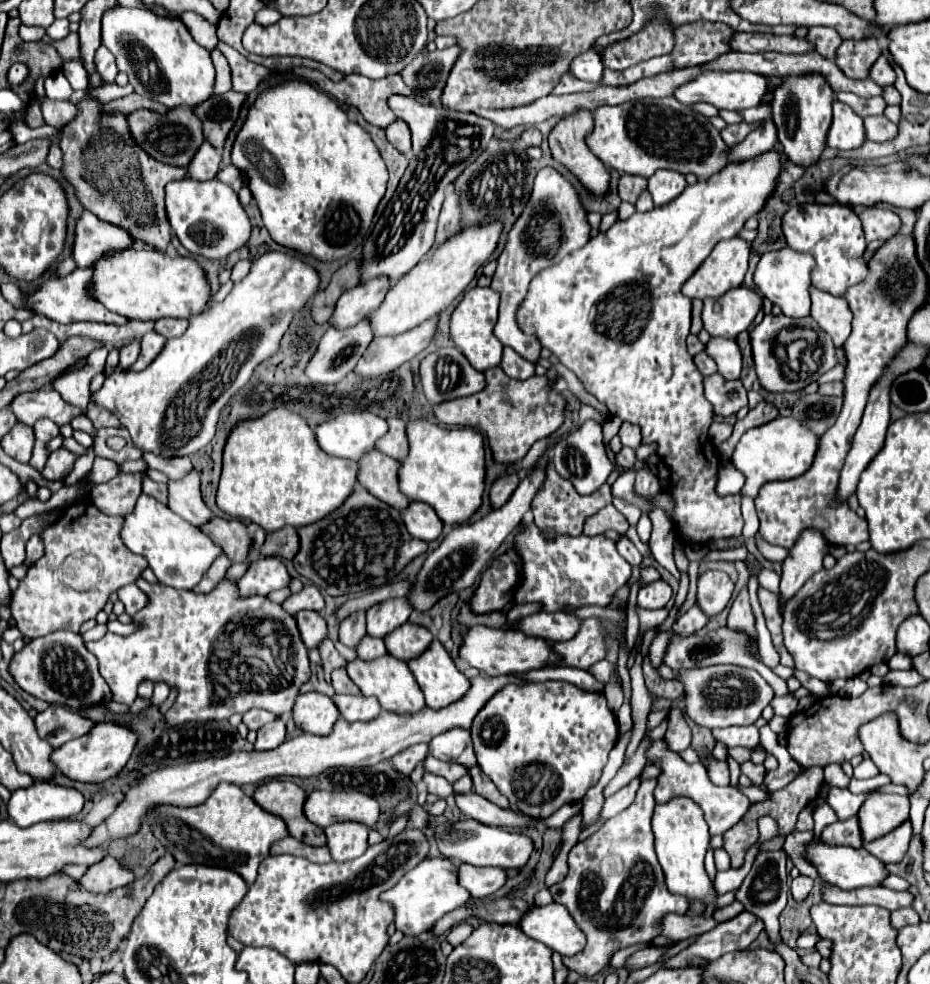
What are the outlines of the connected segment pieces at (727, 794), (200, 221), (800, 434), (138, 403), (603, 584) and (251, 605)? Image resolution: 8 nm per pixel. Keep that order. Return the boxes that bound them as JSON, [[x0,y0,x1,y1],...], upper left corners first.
[[646,738,750,834],[166,178,250,258],[732,416,818,498],[90,252,320,456],[514,524,632,612],[86,576,310,724]]

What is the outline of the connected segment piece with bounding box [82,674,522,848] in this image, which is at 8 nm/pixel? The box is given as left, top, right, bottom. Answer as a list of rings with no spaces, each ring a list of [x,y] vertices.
[[[480,674],[472,678],[472,688],[468,690],[466,698],[460,698],[458,702],[442,708],[442,710],[430,710],[424,708],[418,714],[412,716],[398,716],[398,714],[388,714],[382,712],[376,720],[370,722],[346,722],[338,720],[334,726],[334,732],[326,738],[318,738],[314,734],[302,734],[298,738],[290,738],[282,742],[274,750],[250,750],[250,752],[232,752],[222,758],[206,758],[198,762],[184,762],[178,766],[154,770],[148,776],[138,778],[128,786],[124,792],[124,800],[116,806],[114,814],[106,820],[102,820],[92,834],[82,842],[88,848],[108,848],[114,840],[120,838],[130,838],[134,836],[148,812],[152,812],[160,804],[170,804],[170,806],[180,806],[180,808],[190,808],[202,804],[220,782],[230,782],[230,784],[260,784],[270,778],[280,778],[280,776],[298,776],[298,778],[312,778],[322,774],[328,768],[334,766],[350,766],[350,768],[368,768],[376,766],[378,762],[392,758],[394,754],[406,750],[408,746],[414,746],[418,742],[430,742],[434,736],[450,730],[450,728],[470,728],[470,722],[474,720],[474,714],[498,692],[498,688],[504,688],[506,684],[520,684],[516,676],[496,676],[490,678],[486,674]]]

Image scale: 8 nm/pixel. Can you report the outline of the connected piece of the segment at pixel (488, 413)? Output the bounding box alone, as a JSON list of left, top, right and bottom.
[434,368,564,462]

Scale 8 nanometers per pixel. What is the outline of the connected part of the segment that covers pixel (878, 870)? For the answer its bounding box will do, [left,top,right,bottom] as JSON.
[806,840,888,890]

